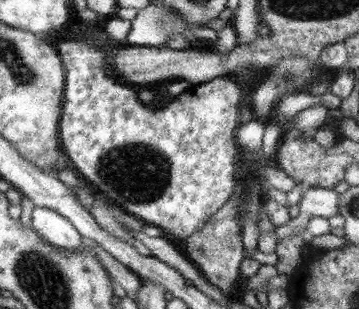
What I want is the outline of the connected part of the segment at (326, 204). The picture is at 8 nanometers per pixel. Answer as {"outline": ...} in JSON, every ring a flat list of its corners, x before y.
{"outline":[[312,186,309,187,298,200,298,214,290,218,285,229,276,230,276,241,280,241,290,233,301,233,312,217,323,217,328,219,337,214,336,207,337,193,332,189]]}

